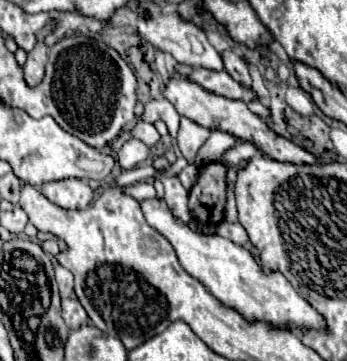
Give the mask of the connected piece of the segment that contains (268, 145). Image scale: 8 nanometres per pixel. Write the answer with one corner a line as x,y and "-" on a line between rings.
180,76
180,78
170,78
166,82
166,86
162,88
162,94
166,100
172,102
172,106
176,108
176,112
180,116
186,116
190,120
194,120
196,124
204,126
204,128
218,128
218,130
224,130
224,132
230,132
234,134
236,138
244,138
244,140
250,140
254,144
258,144
264,154
268,158
274,158
274,160
280,160
280,162
292,162
292,164
312,164
316,162
316,158
306,152
304,148
296,146
294,142
282,138
282,136
276,136
266,124
262,118
258,118
256,114
252,114
244,102
240,100
230,100
226,96
218,96
214,92
208,92
204,88
200,88
196,82
192,82
190,78
186,76

